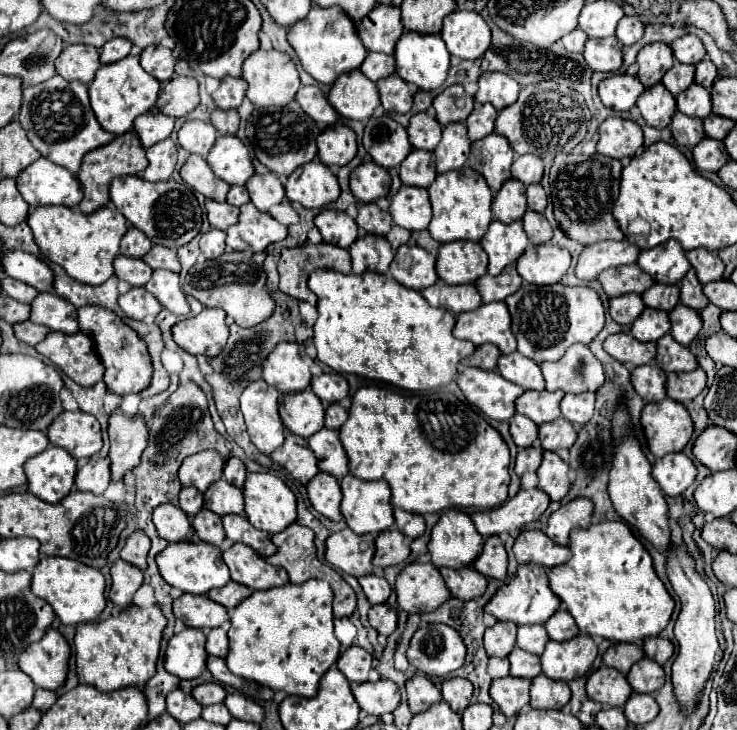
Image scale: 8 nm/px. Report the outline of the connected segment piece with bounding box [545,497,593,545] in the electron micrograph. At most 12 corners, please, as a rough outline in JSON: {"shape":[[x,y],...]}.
{"shape":[[583,497],[551,513],[545,533],[567,545],[573,527],[589,527],[593,503]]}

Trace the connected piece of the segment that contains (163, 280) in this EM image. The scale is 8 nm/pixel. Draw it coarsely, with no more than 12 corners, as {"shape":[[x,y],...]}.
{"shape":[[153,271],[145,285],[157,301],[175,315],[187,315],[189,303],[179,275]]}

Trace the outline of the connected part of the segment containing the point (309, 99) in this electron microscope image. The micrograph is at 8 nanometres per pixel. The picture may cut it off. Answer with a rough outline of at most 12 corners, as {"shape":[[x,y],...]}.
{"shape":[[299,87],[301,109],[321,127],[337,121],[335,109],[319,87]]}

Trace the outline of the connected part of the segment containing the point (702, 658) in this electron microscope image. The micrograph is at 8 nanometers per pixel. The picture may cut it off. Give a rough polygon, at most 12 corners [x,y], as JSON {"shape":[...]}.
{"shape":[[687,551],[667,575],[681,601],[675,701],[695,711],[717,659],[715,599]]}

